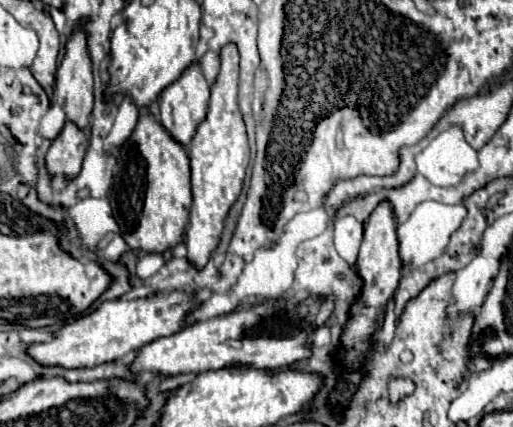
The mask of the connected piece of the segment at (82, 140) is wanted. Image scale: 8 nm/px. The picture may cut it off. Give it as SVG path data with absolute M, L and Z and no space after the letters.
M71 120L65 122L59 136L51 142L47 152L49 174L65 174L67 178L77 176L85 150L89 146L89 134L83 128L77 128Z

